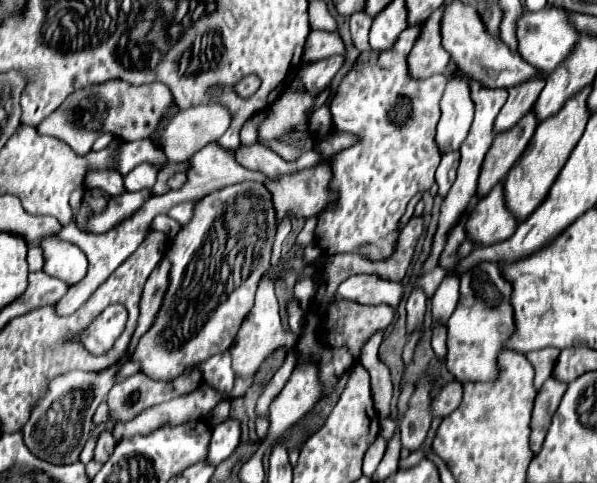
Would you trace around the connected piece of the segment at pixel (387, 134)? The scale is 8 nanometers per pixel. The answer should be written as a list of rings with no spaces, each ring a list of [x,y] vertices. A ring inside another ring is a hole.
[[[421,24],[407,28],[403,36],[399,36],[399,44],[391,48],[391,52],[375,54],[371,52],[371,60],[359,62],[351,68],[351,72],[343,78],[337,94],[331,100],[331,114],[335,130],[345,130],[357,134],[361,142],[353,148],[347,148],[335,154],[333,168],[333,188],[339,194],[339,202],[327,212],[319,216],[317,222],[317,240],[323,252],[327,254],[361,254],[371,262],[387,260],[397,246],[399,240],[399,220],[403,218],[409,200],[423,190],[429,190],[435,182],[435,170],[439,166],[441,152],[435,142],[435,126],[439,122],[439,100],[443,96],[443,88],[447,84],[444,74],[437,74],[425,80],[417,80],[409,76],[407,56],[419,38]]]

